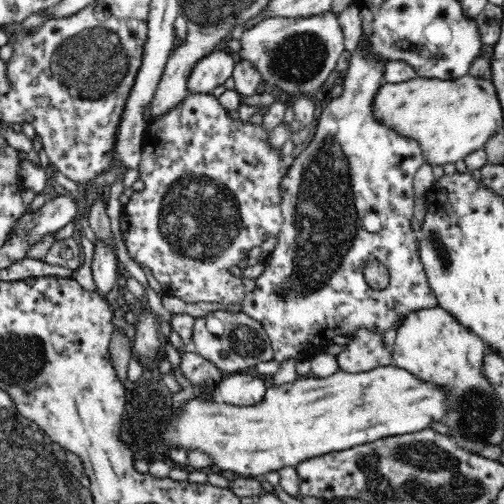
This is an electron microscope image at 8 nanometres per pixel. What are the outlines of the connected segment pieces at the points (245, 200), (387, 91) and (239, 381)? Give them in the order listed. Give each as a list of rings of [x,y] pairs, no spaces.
[[[212,94],[186,95],[185,99],[174,110],[167,112],[167,115],[148,122],[146,132],[143,134],[142,158],[138,166],[140,178],[144,181],[145,187],[142,192],[130,191],[131,196],[128,206],[123,208],[123,216],[120,222],[120,230],[126,243],[126,248],[132,257],[143,268],[148,268],[152,276],[162,287],[161,293],[168,296],[177,296],[186,304],[194,302],[217,302],[226,306],[241,304],[245,299],[246,288],[240,277],[230,274],[228,269],[232,266],[239,266],[240,262],[249,256],[254,247],[260,245],[269,238],[277,238],[283,226],[283,215],[281,212],[280,180],[286,169],[280,154],[268,147],[266,138],[268,131],[262,129],[260,120],[244,123],[242,119],[233,120],[228,116],[222,104]]]
[[[470,75],[453,81],[417,76],[398,84],[384,82],[376,90],[372,113],[378,123],[416,141],[422,149],[424,163],[432,168],[465,160],[502,129],[502,107],[492,81]]]
[[[230,374],[224,377],[216,391],[224,402],[240,406],[252,406],[260,402],[267,391],[266,384],[258,376]]]

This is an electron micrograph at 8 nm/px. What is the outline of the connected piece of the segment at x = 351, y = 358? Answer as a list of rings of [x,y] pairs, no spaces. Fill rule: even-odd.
[[[366,329],[357,331],[349,338],[346,350],[336,358],[338,370],[356,374],[392,364],[392,354],[382,344],[383,336]]]

